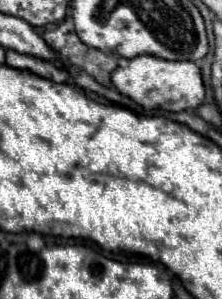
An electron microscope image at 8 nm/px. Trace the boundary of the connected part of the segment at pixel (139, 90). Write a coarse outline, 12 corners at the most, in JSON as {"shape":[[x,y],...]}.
{"shape":[[152,55],[128,61],[114,87],[144,109],[204,101],[200,67]]}

